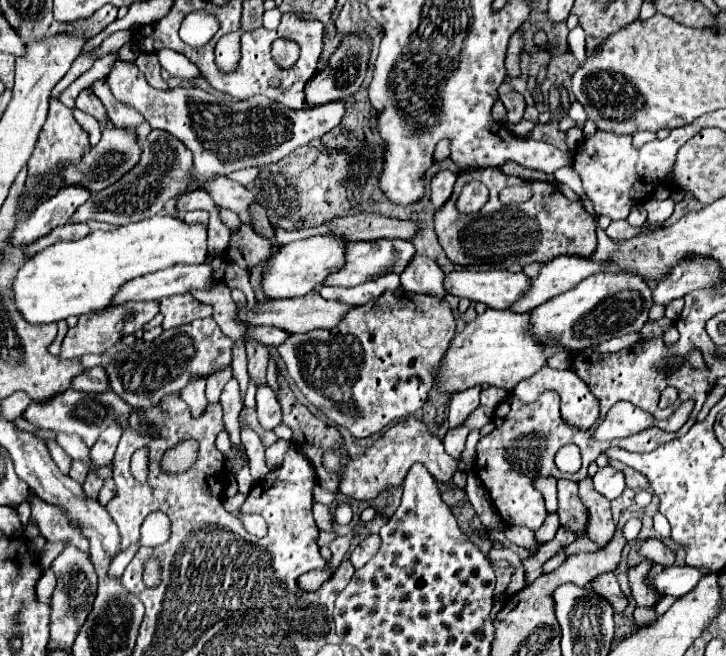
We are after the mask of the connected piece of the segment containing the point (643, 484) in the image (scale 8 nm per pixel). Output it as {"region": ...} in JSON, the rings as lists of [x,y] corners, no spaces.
{"region":[[[610,459],[609,464],[624,474],[628,488],[636,488],[636,490],[638,488],[648,488],[648,480],[642,474],[636,474],[636,470],[632,470],[632,468],[628,468],[628,466],[612,459]]]}

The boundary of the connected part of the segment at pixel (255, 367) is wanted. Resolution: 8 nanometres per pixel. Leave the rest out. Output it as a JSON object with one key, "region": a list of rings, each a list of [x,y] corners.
{"region":[[[248,342],[248,374],[256,386],[266,384],[266,368],[268,368],[268,348],[260,346],[258,342]]]}

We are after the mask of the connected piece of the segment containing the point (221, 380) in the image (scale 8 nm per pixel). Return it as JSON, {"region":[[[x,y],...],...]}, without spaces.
{"region":[[[230,368],[208,376],[208,384],[206,384],[206,398],[208,398],[208,402],[218,402],[220,400],[220,392],[222,392],[224,384],[230,378],[232,378],[232,370]]]}

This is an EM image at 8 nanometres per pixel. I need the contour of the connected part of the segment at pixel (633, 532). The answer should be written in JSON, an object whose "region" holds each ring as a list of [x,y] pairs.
{"region":[[[630,519],[622,527],[622,535],[627,539],[627,541],[633,540],[638,537],[642,528],[642,523],[639,519]]]}

